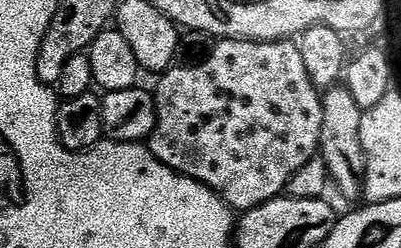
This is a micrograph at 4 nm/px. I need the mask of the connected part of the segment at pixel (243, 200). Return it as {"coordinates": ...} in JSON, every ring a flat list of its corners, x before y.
{"coordinates":[[222,39,210,50,205,61,197,65,183,69,171,67,157,78,158,93,156,91,157,117,155,119,154,132,148,138,148,148,154,152,156,159,168,167,172,167,177,173,196,179,207,185,224,203,235,211,255,209,264,203,268,203,273,197,283,196,287,192,292,175,304,167,304,163,315,160,319,152,320,131,322,130,322,99,320,90,308,79,308,71,304,67,304,58,300,56,297,44,289,41,232,41]]}

